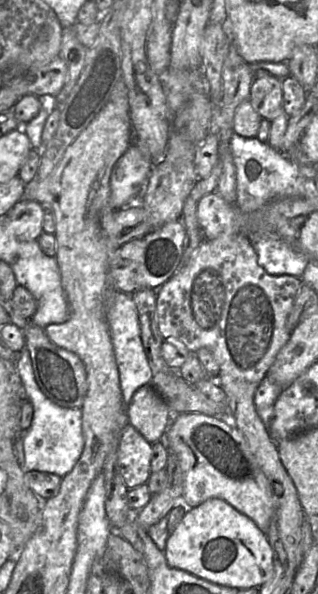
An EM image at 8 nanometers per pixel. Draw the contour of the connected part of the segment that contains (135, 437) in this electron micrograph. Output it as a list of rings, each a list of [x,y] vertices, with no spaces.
[[[127,424],[119,436],[117,465],[127,489],[145,484],[151,474],[152,444],[130,424]]]

